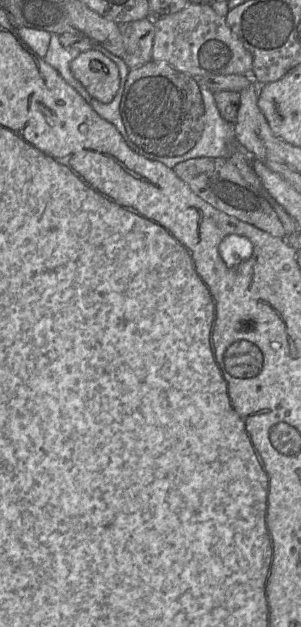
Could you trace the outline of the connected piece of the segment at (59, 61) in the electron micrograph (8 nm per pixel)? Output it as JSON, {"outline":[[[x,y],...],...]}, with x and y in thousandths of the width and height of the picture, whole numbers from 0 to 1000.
{"outline":[[[169,54],[169,64],[159,81],[143,91],[146,97],[183,108],[209,126],[239,137],[279,158],[299,166],[299,150],[279,140],[279,137],[243,121],[233,102],[269,81],[243,77],[223,77],[203,72],[193,54]]]}

